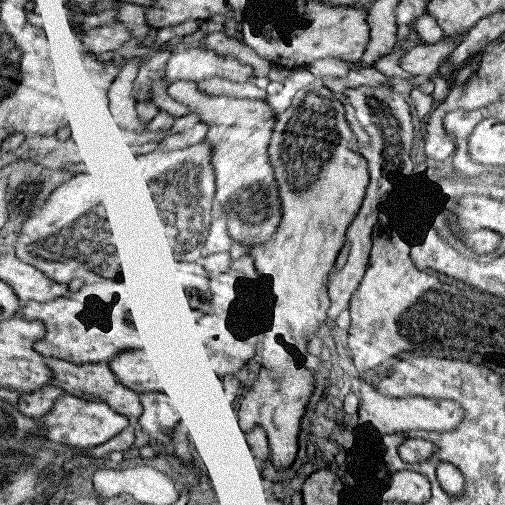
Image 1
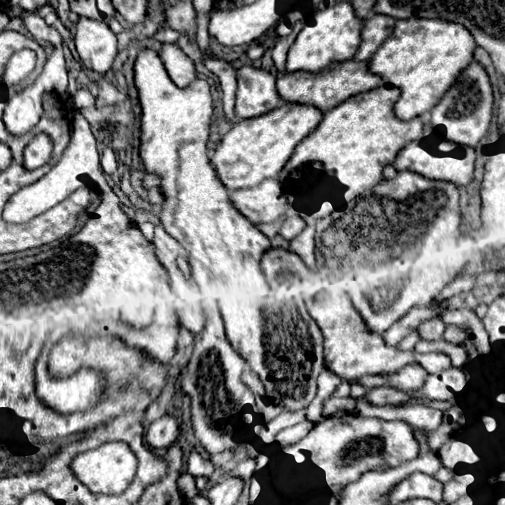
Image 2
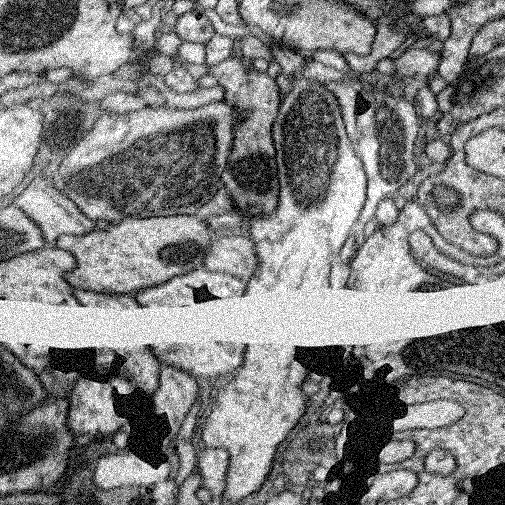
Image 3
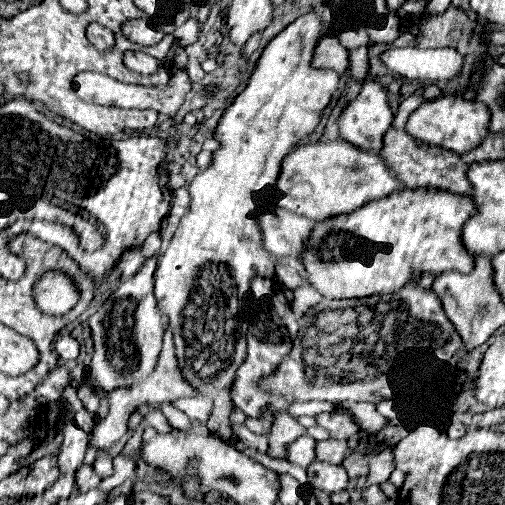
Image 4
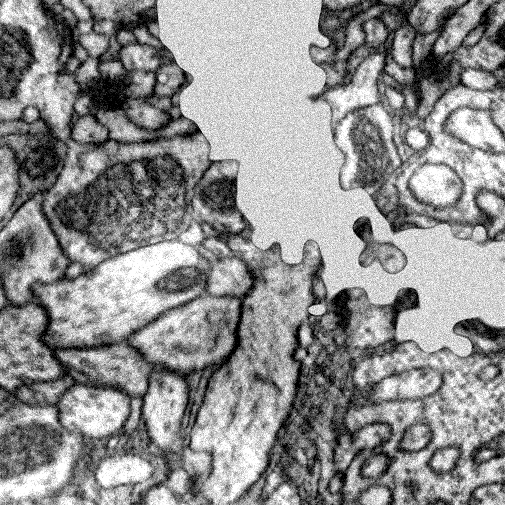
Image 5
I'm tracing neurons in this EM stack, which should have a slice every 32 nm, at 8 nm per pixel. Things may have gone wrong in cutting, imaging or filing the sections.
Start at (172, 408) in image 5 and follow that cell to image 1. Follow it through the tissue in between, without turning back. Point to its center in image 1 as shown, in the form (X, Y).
(160, 410)

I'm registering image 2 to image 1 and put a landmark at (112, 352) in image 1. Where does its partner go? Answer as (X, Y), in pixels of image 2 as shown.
(326, 125)

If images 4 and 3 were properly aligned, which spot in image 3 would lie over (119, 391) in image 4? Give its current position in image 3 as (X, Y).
(397, 98)

